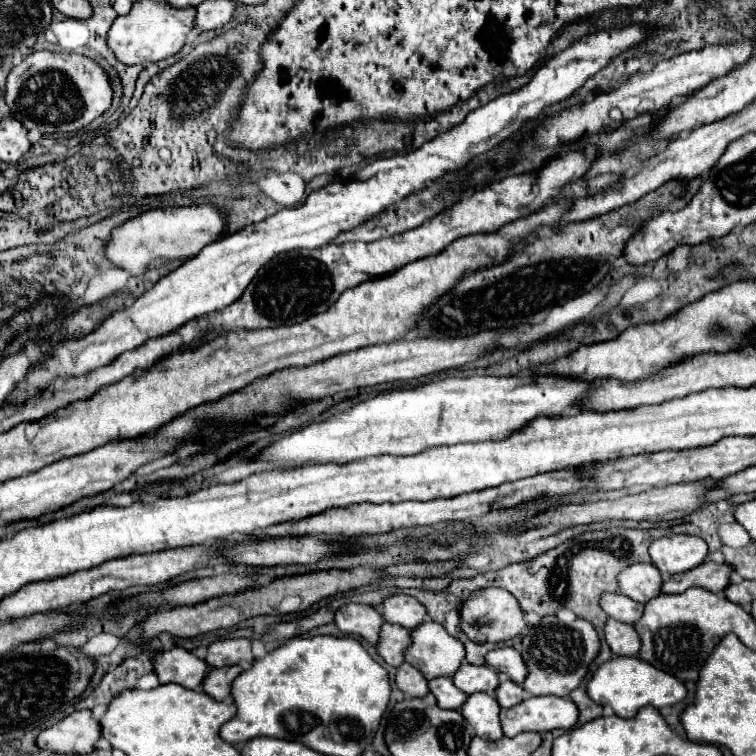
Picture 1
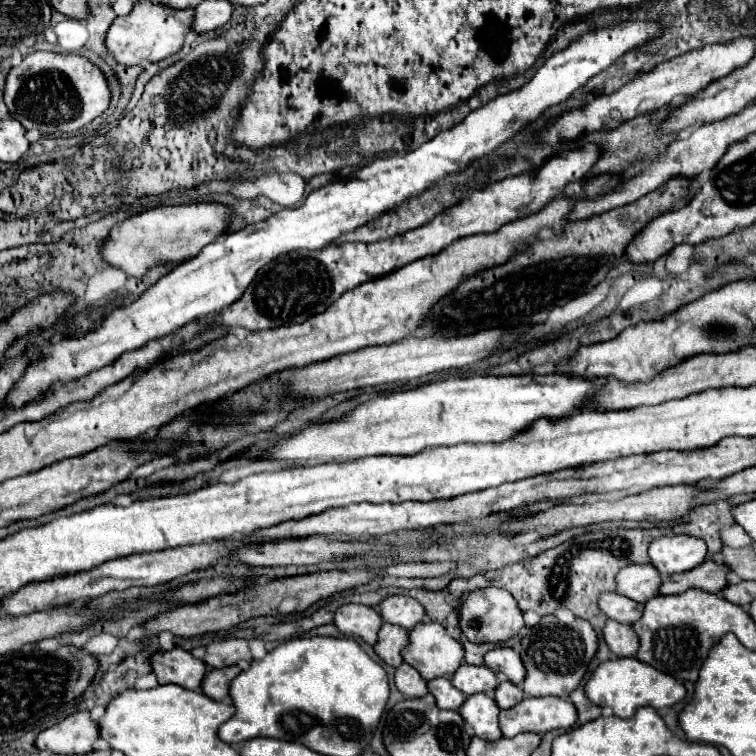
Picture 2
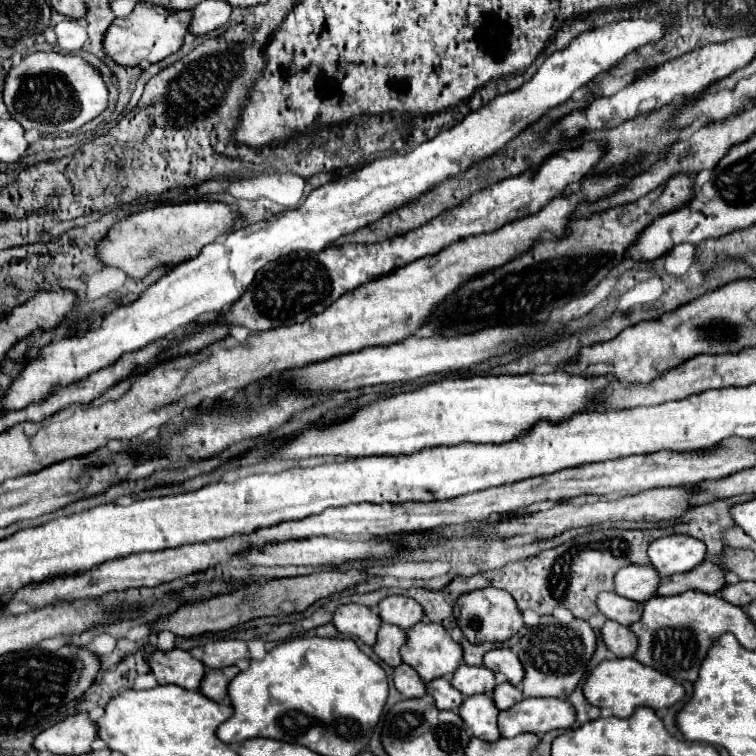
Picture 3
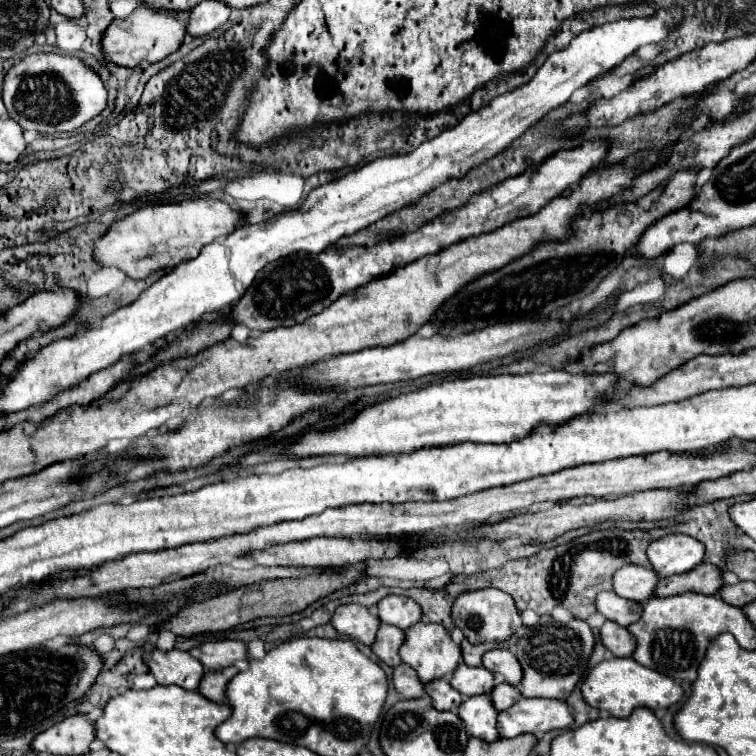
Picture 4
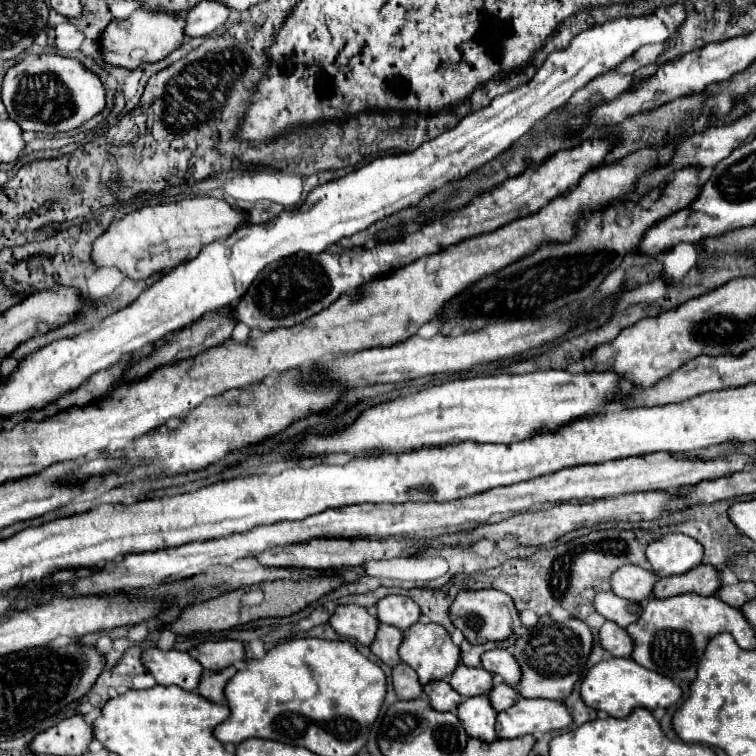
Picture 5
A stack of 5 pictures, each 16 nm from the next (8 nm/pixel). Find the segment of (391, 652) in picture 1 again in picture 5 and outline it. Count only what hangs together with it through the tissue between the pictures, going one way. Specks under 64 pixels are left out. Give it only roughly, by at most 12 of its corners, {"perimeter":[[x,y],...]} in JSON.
{"perimeter":[[380,624],[370,650],[384,664],[400,664],[402,632]]}

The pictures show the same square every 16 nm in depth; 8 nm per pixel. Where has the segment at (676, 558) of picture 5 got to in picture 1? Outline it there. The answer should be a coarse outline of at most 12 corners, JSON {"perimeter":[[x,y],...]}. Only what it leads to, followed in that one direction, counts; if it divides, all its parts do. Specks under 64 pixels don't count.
{"perimeter":[[698,536],[654,540],[648,554],[665,582],[700,566],[708,546]]}

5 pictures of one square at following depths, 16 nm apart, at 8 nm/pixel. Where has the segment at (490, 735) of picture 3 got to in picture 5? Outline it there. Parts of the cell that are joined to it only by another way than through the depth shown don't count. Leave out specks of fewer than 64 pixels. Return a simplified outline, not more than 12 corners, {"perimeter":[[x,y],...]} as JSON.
{"perimeter":[[488,696],[460,702],[456,716],[470,738],[496,740]]}

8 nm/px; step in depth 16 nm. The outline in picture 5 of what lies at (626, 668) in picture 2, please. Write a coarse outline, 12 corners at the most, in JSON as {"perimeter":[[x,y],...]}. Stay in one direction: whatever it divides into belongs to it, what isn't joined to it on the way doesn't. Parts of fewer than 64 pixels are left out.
{"perimeter":[[606,658],[582,678],[582,702],[614,718],[670,708],[666,676]]}

